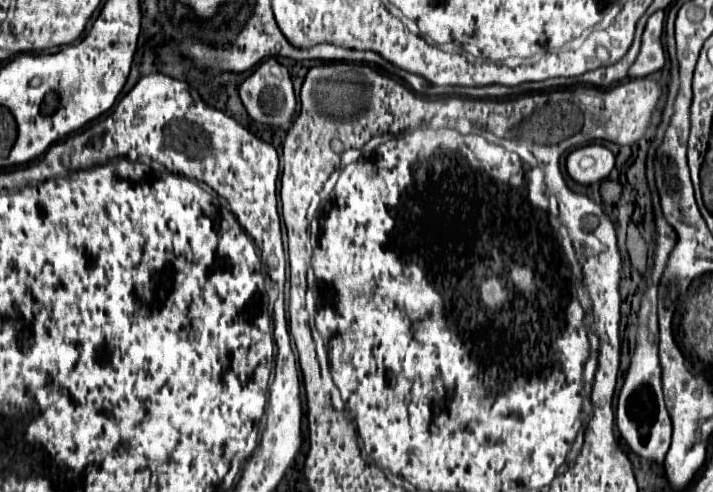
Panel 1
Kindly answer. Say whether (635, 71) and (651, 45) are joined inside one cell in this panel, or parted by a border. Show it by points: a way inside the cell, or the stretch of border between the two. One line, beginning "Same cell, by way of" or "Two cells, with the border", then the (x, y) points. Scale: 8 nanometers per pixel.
Same cell, by way of (645, 61)

